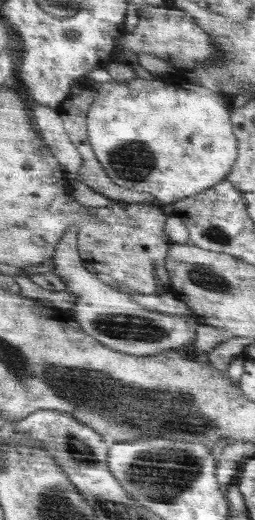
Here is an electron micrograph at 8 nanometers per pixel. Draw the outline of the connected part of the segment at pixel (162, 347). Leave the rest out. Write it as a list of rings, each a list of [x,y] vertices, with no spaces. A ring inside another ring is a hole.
[[[74,224],[71,226],[71,231],[66,231],[61,237],[59,249],[55,251],[53,259],[55,266],[53,272],[65,280],[65,291],[72,292],[76,297],[72,317],[79,327],[87,331],[87,334],[91,334],[97,342],[115,351],[136,356],[154,356],[176,347],[186,346],[197,338],[196,327],[188,320],[141,307],[131,299],[131,295],[127,297],[125,289],[123,293],[119,293],[121,289],[111,291],[109,289],[111,285],[101,283],[93,273],[89,273],[79,259],[78,229],[77,224]]]

